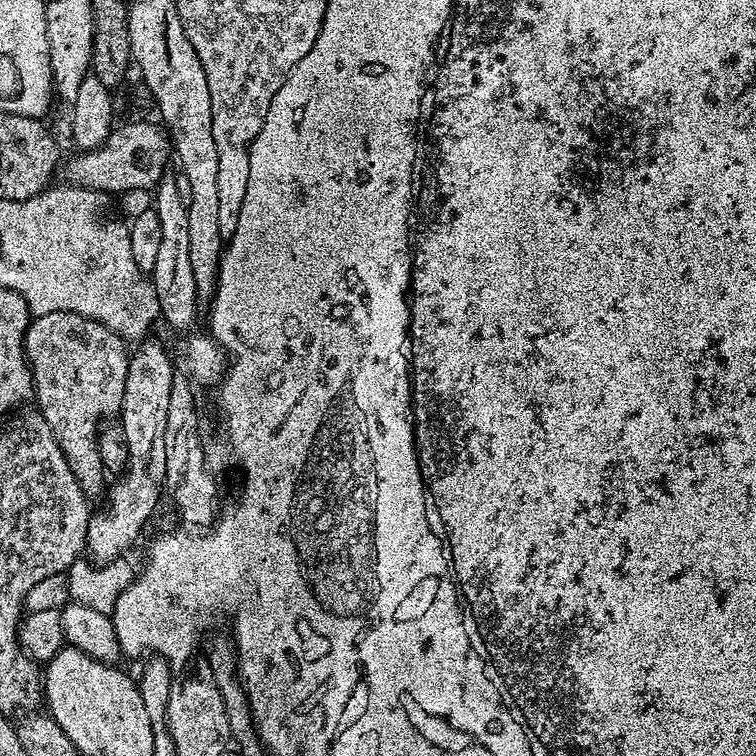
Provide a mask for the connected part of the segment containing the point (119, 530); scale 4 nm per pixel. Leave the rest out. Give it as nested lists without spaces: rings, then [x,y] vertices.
[[[149,339],[147,342],[140,342],[135,345],[134,351],[131,353],[130,359],[128,361],[128,373],[126,374],[126,394],[122,398],[122,406],[120,407],[120,415],[118,417],[118,422],[122,426],[122,430],[126,434],[126,450],[128,451],[128,465],[126,470],[119,477],[120,480],[116,485],[109,487],[106,492],[106,501],[108,500],[108,508],[104,508],[100,513],[89,515],[88,518],[88,543],[86,545],[87,555],[92,555],[91,559],[95,561],[97,565],[106,565],[112,560],[121,559],[125,555],[123,553],[135,542],[140,536],[140,531],[148,524],[148,519],[156,512],[156,507],[160,504],[160,495],[163,497],[165,495],[166,489],[164,487],[164,479],[166,478],[166,413],[168,407],[170,407],[170,386],[172,385],[172,373],[174,371],[174,365],[172,365],[172,360],[168,357],[168,352],[159,344],[158,341]]]

